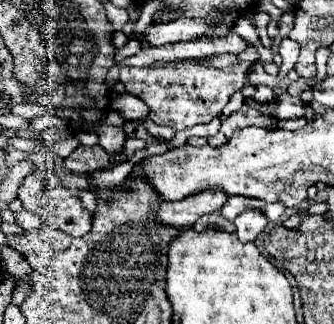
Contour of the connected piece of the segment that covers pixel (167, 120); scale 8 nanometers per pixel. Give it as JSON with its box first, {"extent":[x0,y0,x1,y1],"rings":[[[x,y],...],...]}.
{"extent":[120,47,258,131],"rings":[[[248,47],[238,53],[238,63],[234,67],[216,69],[206,65],[204,59],[174,59],[158,61],[150,67],[130,67],[120,65],[120,81],[126,85],[130,95],[140,97],[150,107],[150,119],[156,125],[170,125],[176,131],[194,127],[198,123],[208,123],[218,117],[230,97],[242,89],[248,81],[250,67],[258,61],[256,47]]]}

